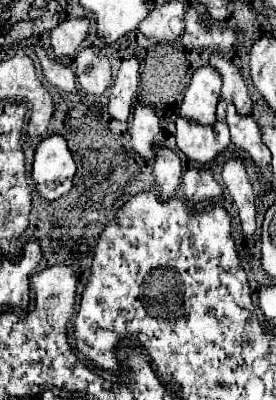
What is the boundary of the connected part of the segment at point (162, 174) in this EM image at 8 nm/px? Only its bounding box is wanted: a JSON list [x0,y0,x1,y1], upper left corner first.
[154,145,182,197]

